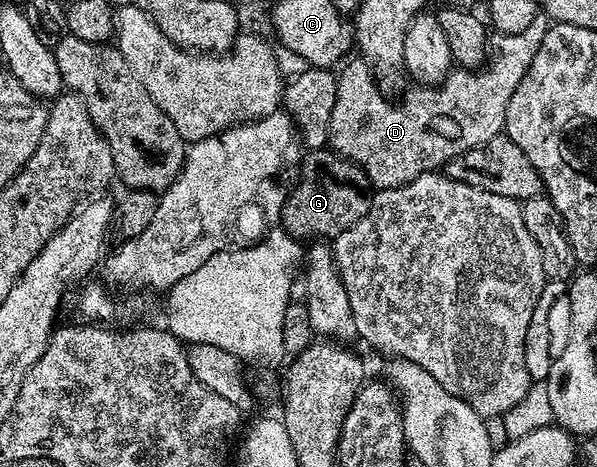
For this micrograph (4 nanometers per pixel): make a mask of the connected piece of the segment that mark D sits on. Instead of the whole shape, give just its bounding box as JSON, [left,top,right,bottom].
[328,16,550,190]

